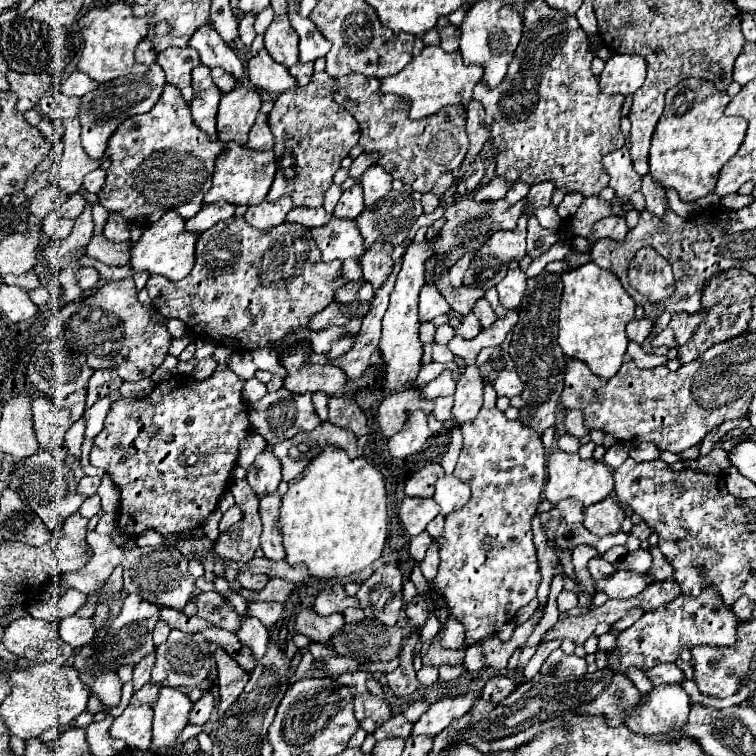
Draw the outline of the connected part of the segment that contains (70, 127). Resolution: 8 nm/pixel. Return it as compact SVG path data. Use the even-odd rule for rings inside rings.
M69 118L63 120L63 158L59 164L59 172L53 178L59 186L63 186L67 190L67 194L75 194L81 184L85 174L89 174L91 170L101 166L101 160L93 160L81 146L81 138L79 138L79 120L77 118Z

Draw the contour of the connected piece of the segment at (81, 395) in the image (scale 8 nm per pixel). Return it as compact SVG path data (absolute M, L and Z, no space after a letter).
M77 390L77 392L69 394L65 398L65 404L71 410L73 420L79 420L83 416L83 412L85 412L85 390Z

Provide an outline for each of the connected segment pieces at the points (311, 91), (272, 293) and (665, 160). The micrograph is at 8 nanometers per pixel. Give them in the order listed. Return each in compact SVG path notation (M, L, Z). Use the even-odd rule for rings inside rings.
M315 72L307 86L295 86L283 92L269 114L269 126L275 134L277 174L267 194L269 202L279 196L291 196L295 206L319 208L327 188L333 184L333 176L341 166L341 160L349 156L349 150L359 142L361 128L357 120L333 100L335 78L327 72Z
M235 218L229 226L221 222L201 234L197 244L197 262L191 274L179 282L165 278L149 278L147 290L153 308L163 318L179 318L187 328L203 340L231 346L233 350L253 352L257 348L275 348L285 334L297 326L309 326L313 314L333 302L333 294L345 282L339 278L341 262L323 262L311 230L301 224L283 223L266 230L257 230L243 218Z
M701 78L681 80L665 94L665 110L651 140L649 174L663 188L677 190L683 202L695 202L715 188L723 164L739 150L745 138L745 120L723 114L729 100L727 92L719 92L713 82Z

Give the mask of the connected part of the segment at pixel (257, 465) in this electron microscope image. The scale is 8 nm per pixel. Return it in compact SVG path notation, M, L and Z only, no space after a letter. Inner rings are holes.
M269 450L261 452L247 472L247 480L257 496L273 494L281 482L281 462Z

